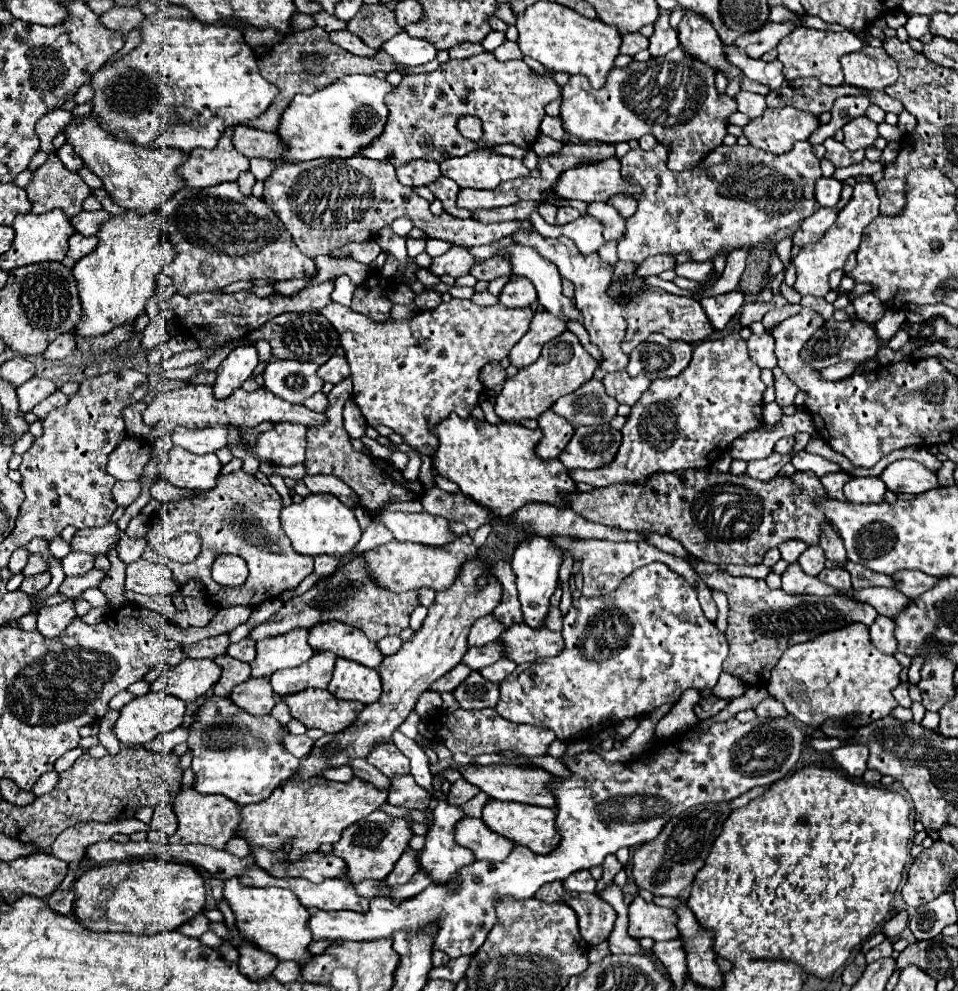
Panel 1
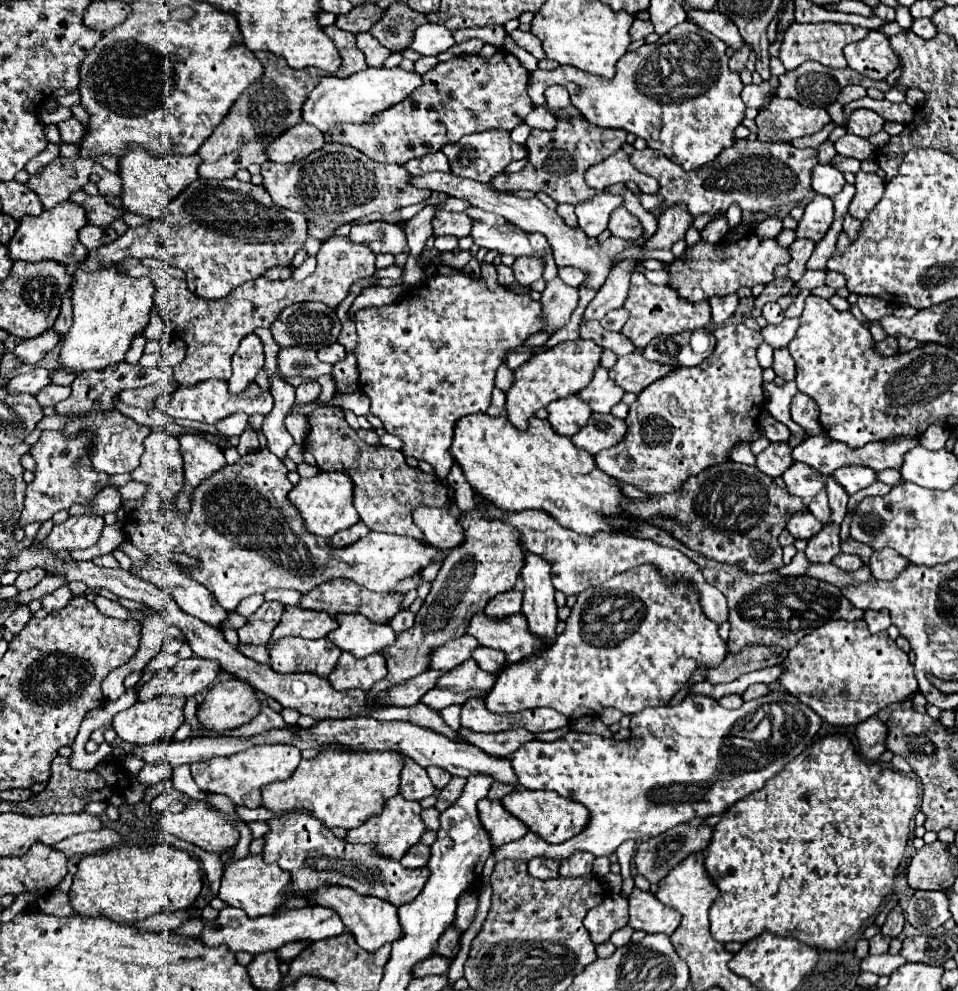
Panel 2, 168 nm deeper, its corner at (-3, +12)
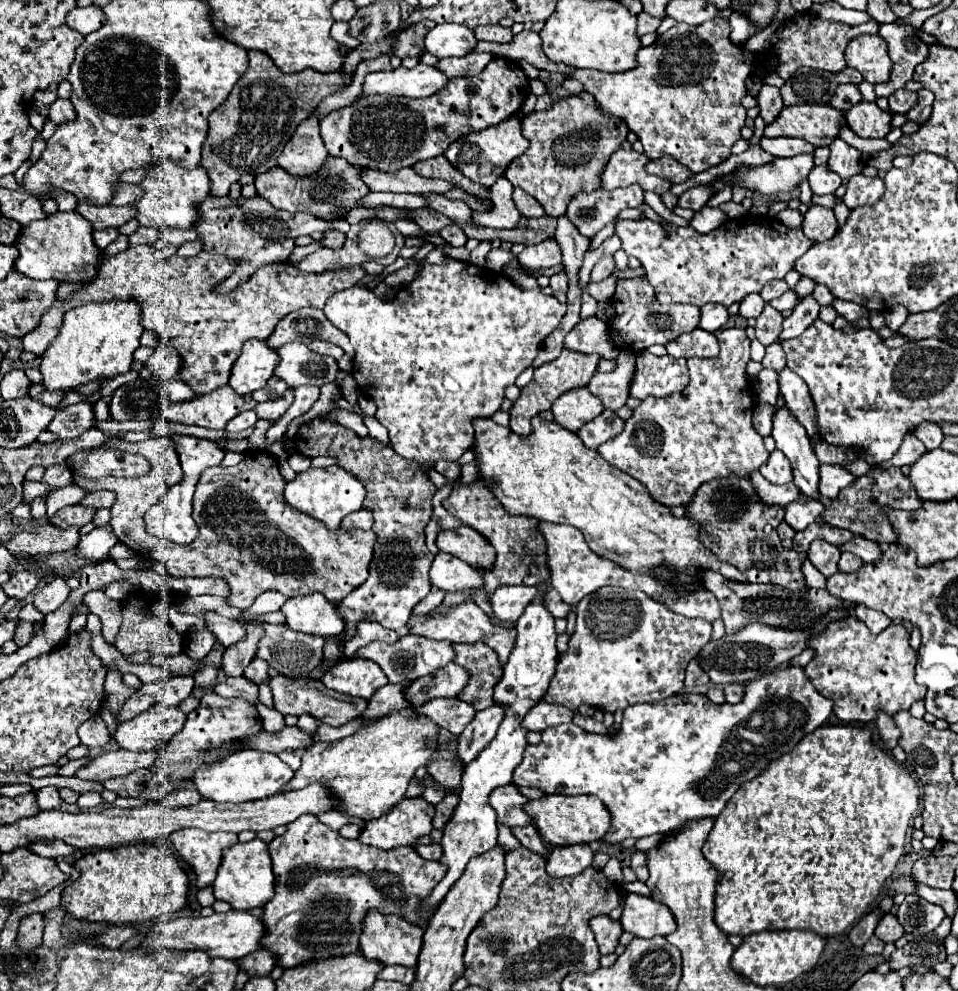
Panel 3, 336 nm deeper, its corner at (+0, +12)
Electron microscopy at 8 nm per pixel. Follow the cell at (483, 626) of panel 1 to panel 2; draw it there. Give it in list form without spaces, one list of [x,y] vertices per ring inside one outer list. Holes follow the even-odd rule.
[[[511,589],[511,591],[505,591],[505,593],[495,595],[495,597],[487,603],[485,613],[487,613],[489,617],[505,617],[505,615],[519,613],[519,611],[521,611],[521,601],[523,601],[523,591]]]

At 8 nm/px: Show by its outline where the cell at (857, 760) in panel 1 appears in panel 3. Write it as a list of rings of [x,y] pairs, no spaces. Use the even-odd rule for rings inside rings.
[[[876,713],[876,719],[874,719],[874,725],[878,729],[878,735],[884,743],[886,749],[894,749],[898,739],[900,739],[900,729],[894,725],[892,717],[886,715],[886,713]]]

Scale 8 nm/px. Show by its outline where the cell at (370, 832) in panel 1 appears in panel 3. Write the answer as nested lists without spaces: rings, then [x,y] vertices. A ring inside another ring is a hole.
[[[408,797],[384,813],[384,817],[368,821],[358,841],[378,849],[416,845],[420,837],[432,831],[432,817],[434,805],[426,803],[422,797]]]

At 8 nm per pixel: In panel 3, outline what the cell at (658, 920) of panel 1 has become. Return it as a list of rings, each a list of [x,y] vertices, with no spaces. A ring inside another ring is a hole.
[[[636,893],[626,897],[620,923],[624,931],[642,939],[652,939],[656,935],[666,937],[676,929],[676,919],[664,903]]]

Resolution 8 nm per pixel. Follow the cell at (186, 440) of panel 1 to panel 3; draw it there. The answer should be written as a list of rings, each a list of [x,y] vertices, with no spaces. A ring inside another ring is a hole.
[[[244,411],[244,413],[236,415],[236,417],[226,425],[226,431],[228,431],[230,435],[236,435],[236,433],[248,429],[248,427],[254,427],[256,421],[258,421],[258,417],[256,417],[254,411]]]

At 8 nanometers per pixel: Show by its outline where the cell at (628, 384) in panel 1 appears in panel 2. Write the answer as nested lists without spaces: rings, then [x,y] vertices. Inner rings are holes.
[[[629,353],[625,357],[619,357],[619,361],[615,363],[613,369],[609,369],[609,373],[611,373],[611,379],[617,385],[621,385],[625,391],[639,395],[645,387],[673,373],[675,369],[679,369],[679,365],[675,363],[657,363],[657,361],[645,359],[643,355]]]

